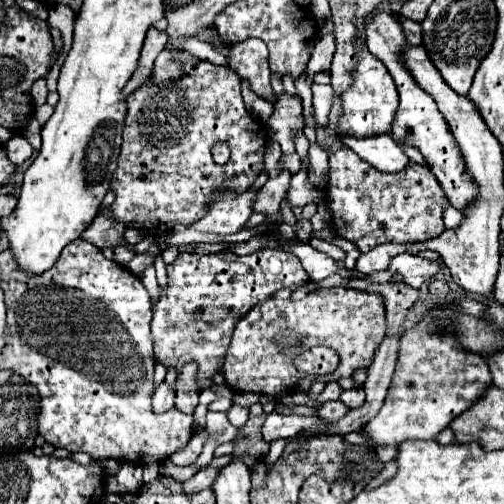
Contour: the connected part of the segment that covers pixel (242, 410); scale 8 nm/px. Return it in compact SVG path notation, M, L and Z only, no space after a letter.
M237 403L231 405L231 409L227 411L227 417L229 421L235 425L235 427L243 427L247 423L247 417L249 417L249 409L247 407L241 407Z

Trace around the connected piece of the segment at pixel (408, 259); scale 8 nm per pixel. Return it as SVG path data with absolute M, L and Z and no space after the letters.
M397 255L389 267L389 271L399 271L405 283L409 283L411 287L421 287L427 279L441 273L441 269L443 269L441 261L429 261L415 255Z

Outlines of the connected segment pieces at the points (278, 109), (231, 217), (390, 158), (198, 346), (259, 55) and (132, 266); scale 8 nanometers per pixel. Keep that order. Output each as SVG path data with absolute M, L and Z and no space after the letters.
M287 93L279 95L279 103L275 103L275 111L267 121L267 129L273 141L277 141L283 153L295 153L295 143L291 137L293 129L303 127L303 107L297 97Z
M245 191L243 195L225 193L223 197L217 195L217 199L209 207L209 215L205 219L191 225L191 229L197 231L213 231L219 235L231 235L245 227L247 219L253 215L253 199L257 191Z
M389 133L373 135L373 139L357 139L353 135L343 135L343 145L353 149L363 161L371 163L375 169L383 173L397 173L403 171L409 163L405 153L393 141Z
M259 249L251 255L239 257L229 251L213 255L179 253L175 263L167 265L169 287L163 289L159 303L153 307L151 333L155 337L155 359L165 367L181 367L189 361L199 365L199 385L209 387L211 375L223 365L225 353L231 343L235 323L247 311L277 289L305 285L309 281L301 261L283 249Z
M247 39L245 43L237 43L237 47L231 47L229 65L237 75L249 79L251 89L259 97L273 95L269 83L271 71L267 61L267 47L261 39Z
M141 253L141 255L135 255L133 259L131 259L131 263L127 265L127 269L131 271L131 273L143 273L147 267L151 267L155 263L155 257L153 255L145 255L145 253Z

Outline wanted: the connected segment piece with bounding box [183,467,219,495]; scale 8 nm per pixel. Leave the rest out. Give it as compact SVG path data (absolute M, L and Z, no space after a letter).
M213 467L201 469L197 475L193 475L191 479L187 479L187 481L183 483L183 491L185 491L187 495L193 495L193 493L199 493L199 491L211 487L211 483L215 481L215 475L217 475L217 473L219 473L219 469L213 469Z

